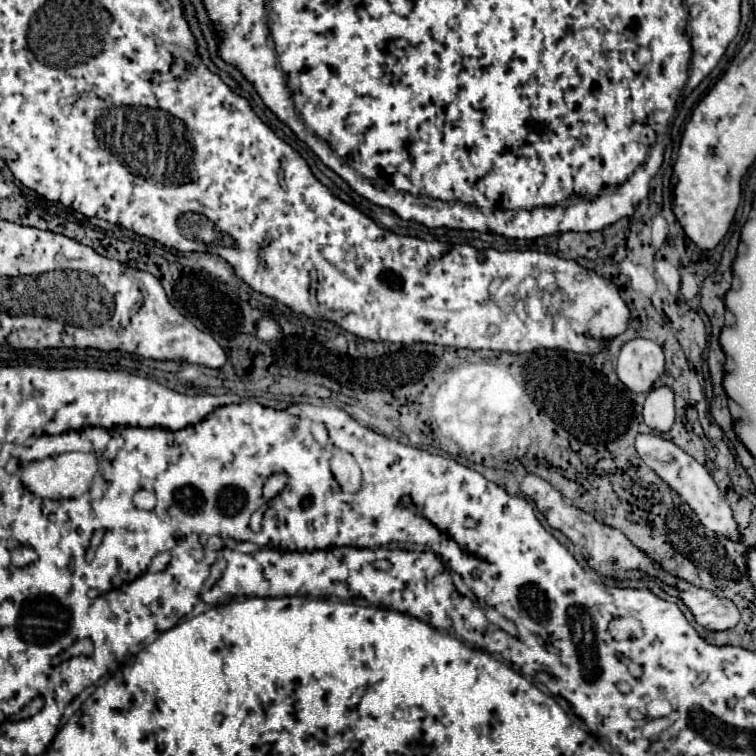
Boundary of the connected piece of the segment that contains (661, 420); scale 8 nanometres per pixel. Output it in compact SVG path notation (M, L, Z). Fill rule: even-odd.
M669 387L653 389L645 401L645 423L659 433L667 433L673 427L673 421L675 421L673 391Z

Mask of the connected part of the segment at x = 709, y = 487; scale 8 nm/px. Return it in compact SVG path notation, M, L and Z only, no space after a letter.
M653 433L637 435L635 449L641 455L641 459L681 497L681 501L691 507L691 511L705 525L705 529L709 529L711 533L715 533L719 537L731 539L731 541L741 539L741 531L739 531L737 521L733 519L733 511L731 511L729 503L721 497L713 477L701 463L697 463L691 455L687 455L683 449L679 449L673 441L665 441L663 437L653 435Z

